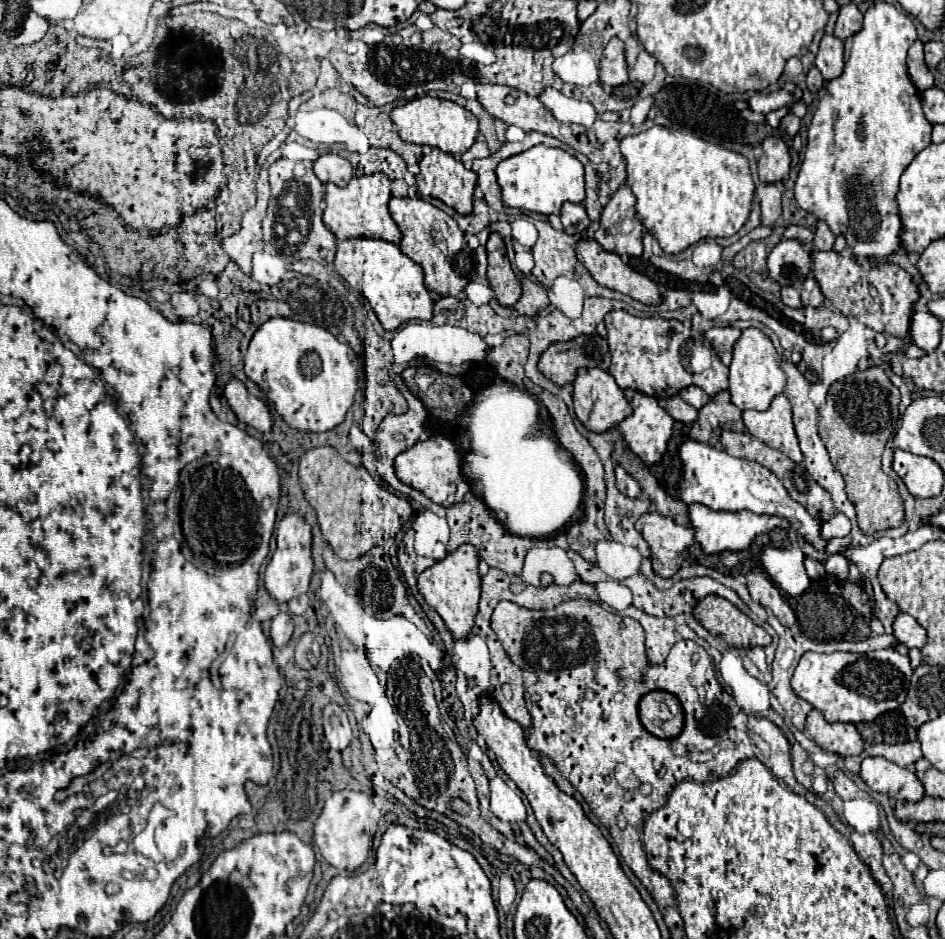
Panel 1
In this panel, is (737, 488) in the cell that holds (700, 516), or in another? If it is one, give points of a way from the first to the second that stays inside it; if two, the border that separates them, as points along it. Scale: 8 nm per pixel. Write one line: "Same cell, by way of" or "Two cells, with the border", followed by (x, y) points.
Two cells, with the border (689, 506), (692, 503), (701, 503), (712, 511), (738, 512), (748, 510), (752, 511), (752, 513), (784, 518), (789, 525)

